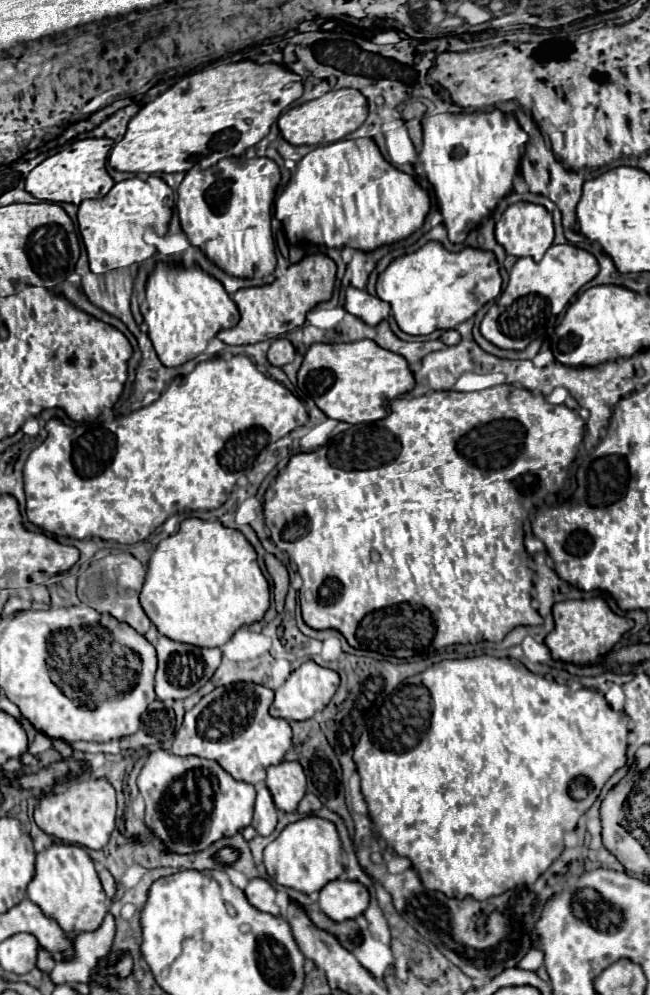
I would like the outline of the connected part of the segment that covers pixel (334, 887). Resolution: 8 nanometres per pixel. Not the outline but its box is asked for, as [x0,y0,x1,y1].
[319,880,369,922]

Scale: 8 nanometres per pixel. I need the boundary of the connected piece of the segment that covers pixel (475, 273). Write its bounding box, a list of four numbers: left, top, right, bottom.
[377,242,501,336]

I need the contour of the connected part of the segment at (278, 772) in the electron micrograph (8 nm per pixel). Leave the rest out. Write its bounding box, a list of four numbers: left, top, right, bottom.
[267,762,307,812]

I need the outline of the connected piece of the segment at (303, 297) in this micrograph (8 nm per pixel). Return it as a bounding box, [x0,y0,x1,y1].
[217,252,335,344]

